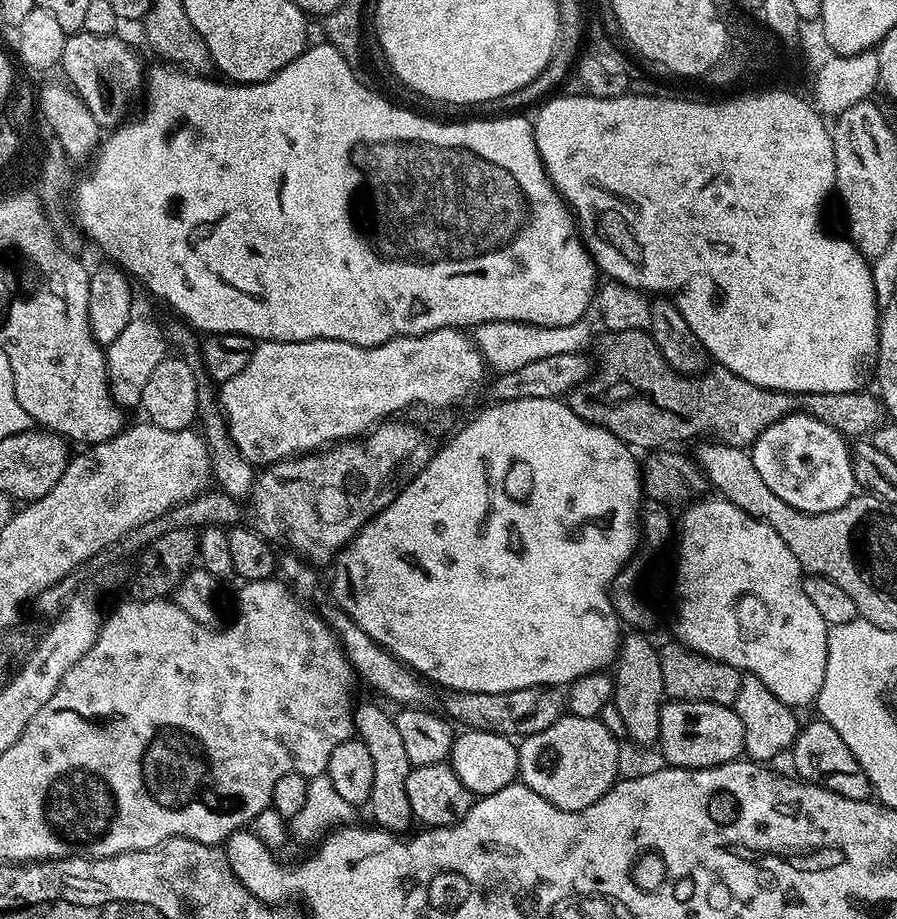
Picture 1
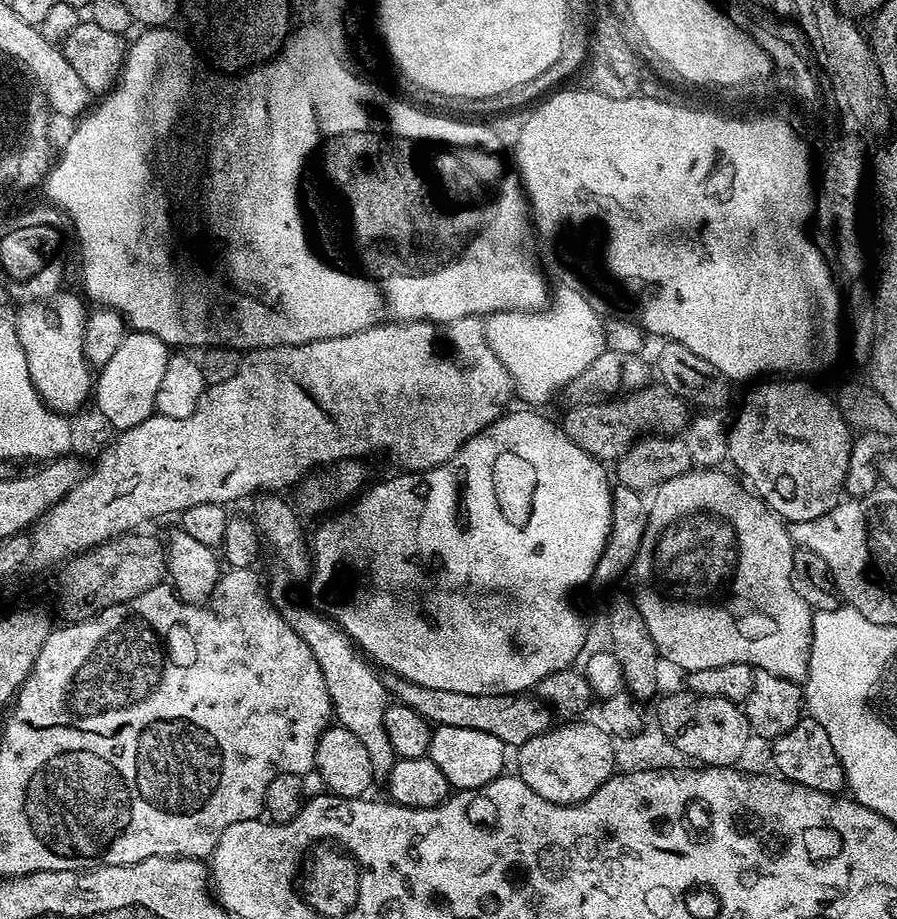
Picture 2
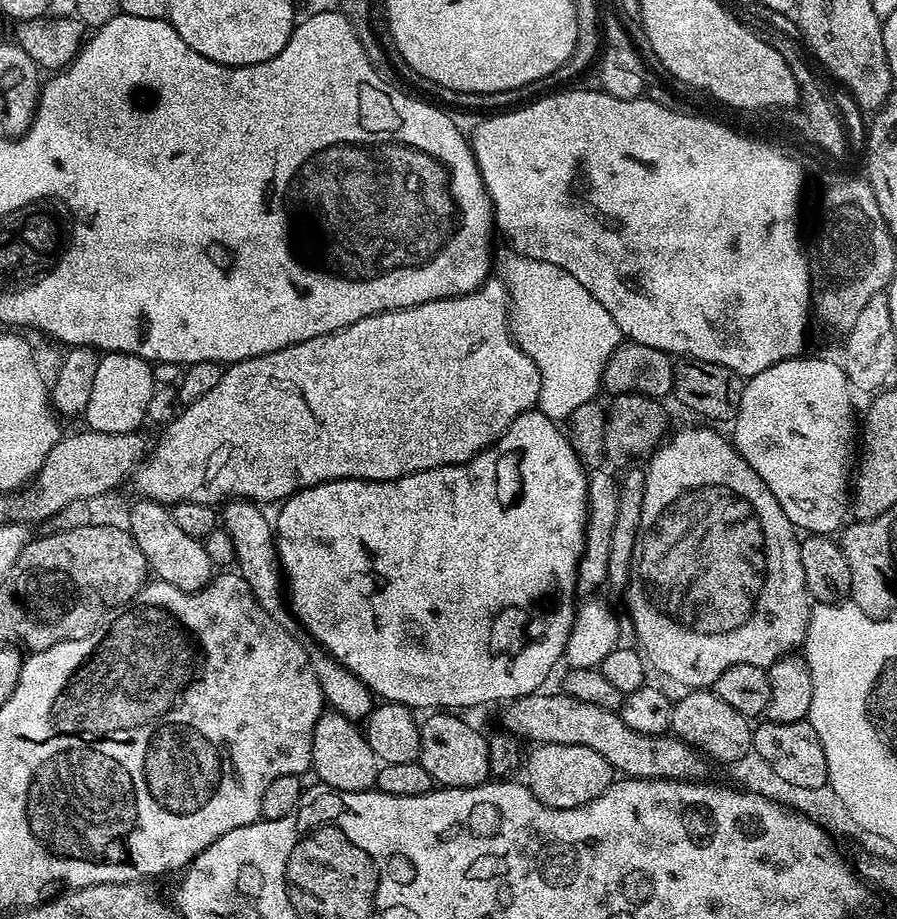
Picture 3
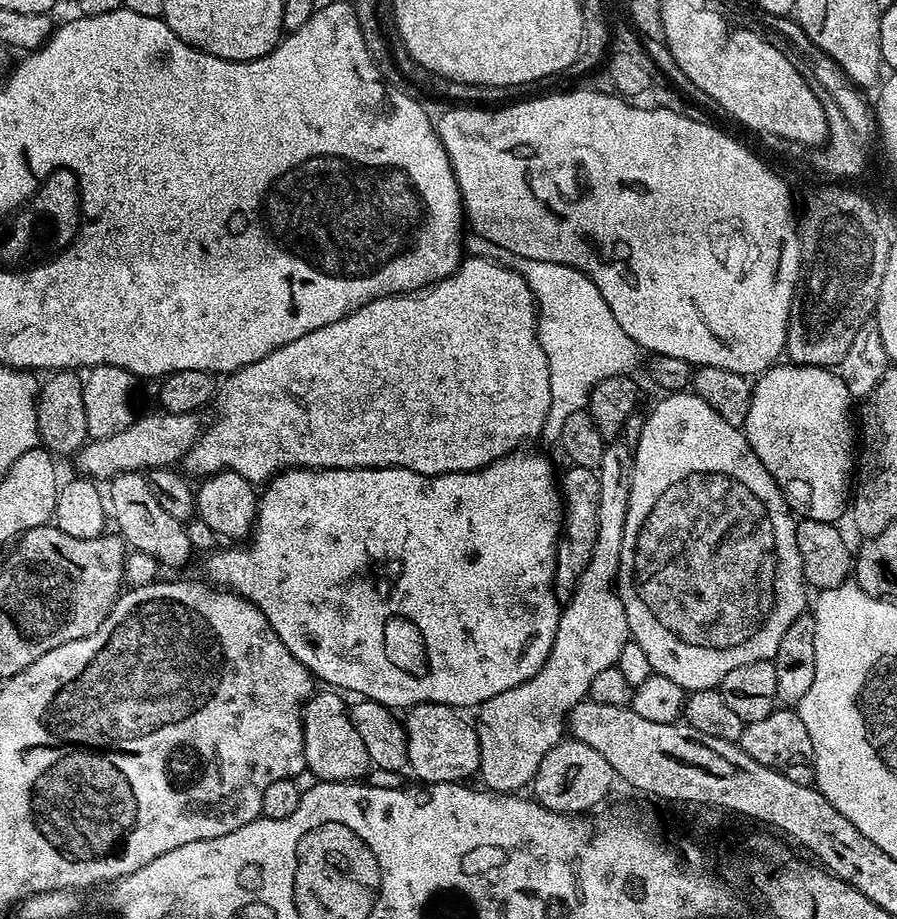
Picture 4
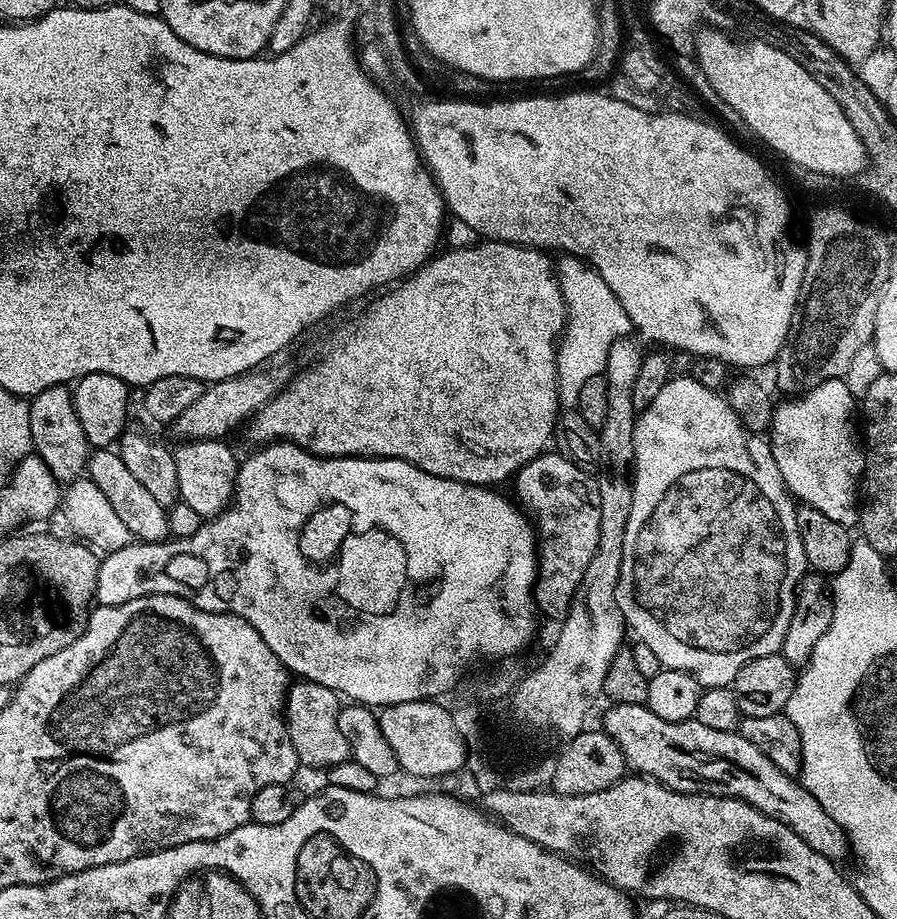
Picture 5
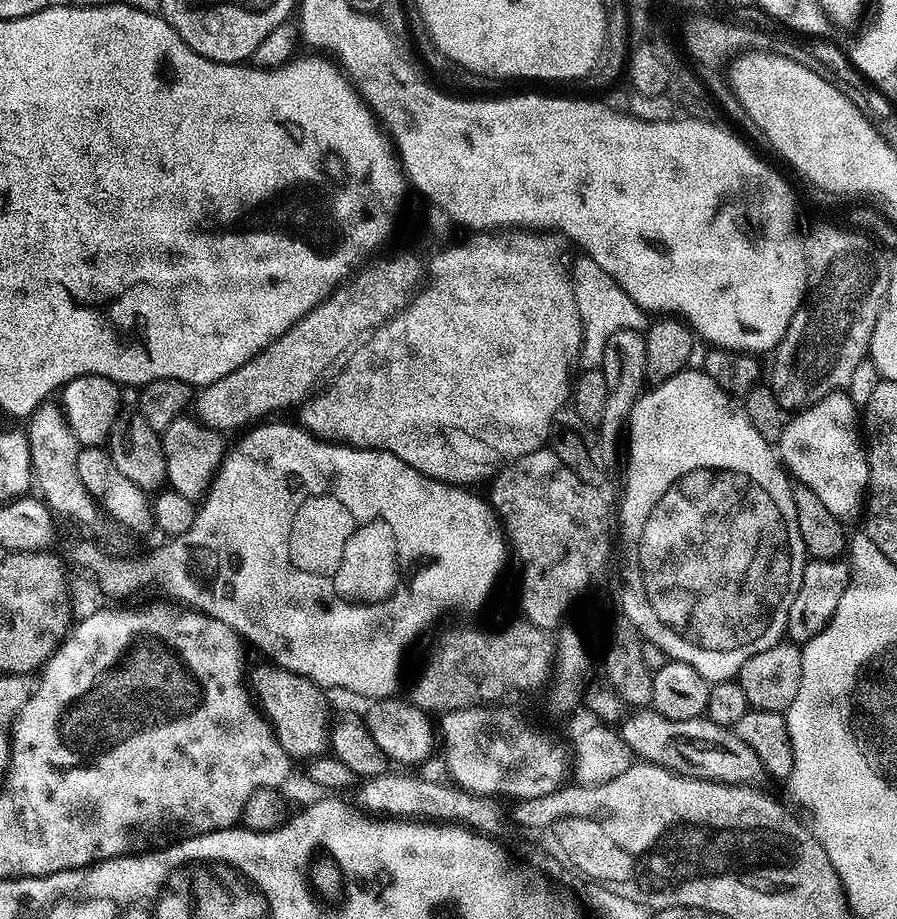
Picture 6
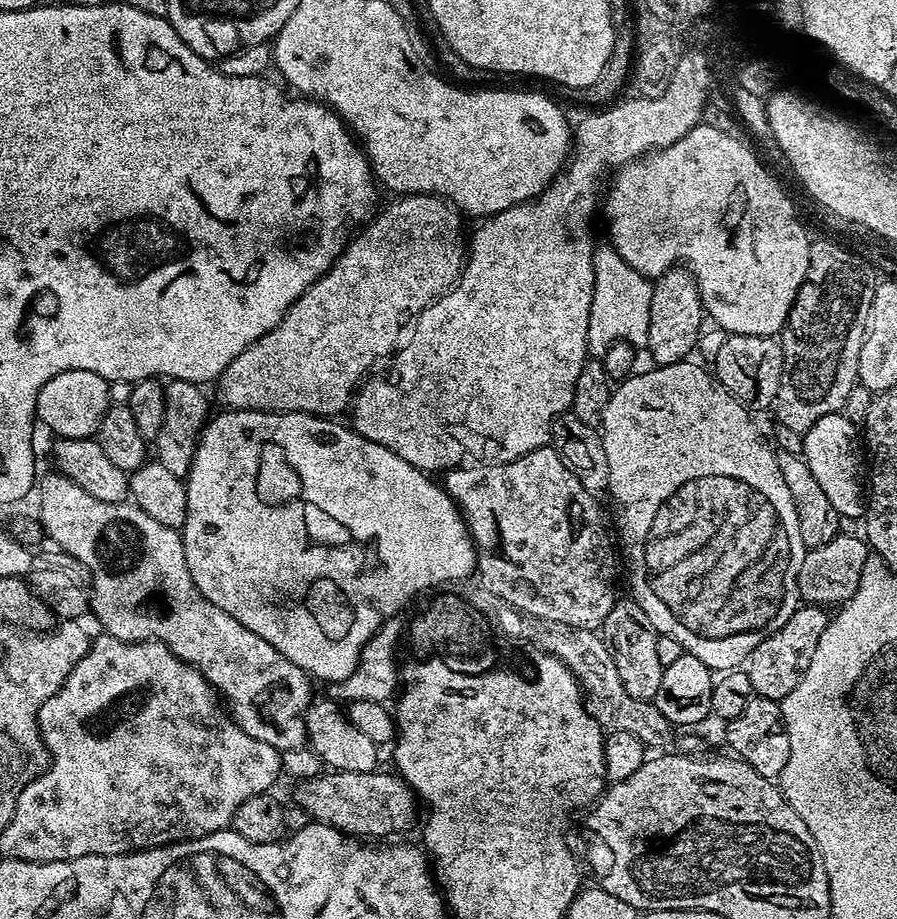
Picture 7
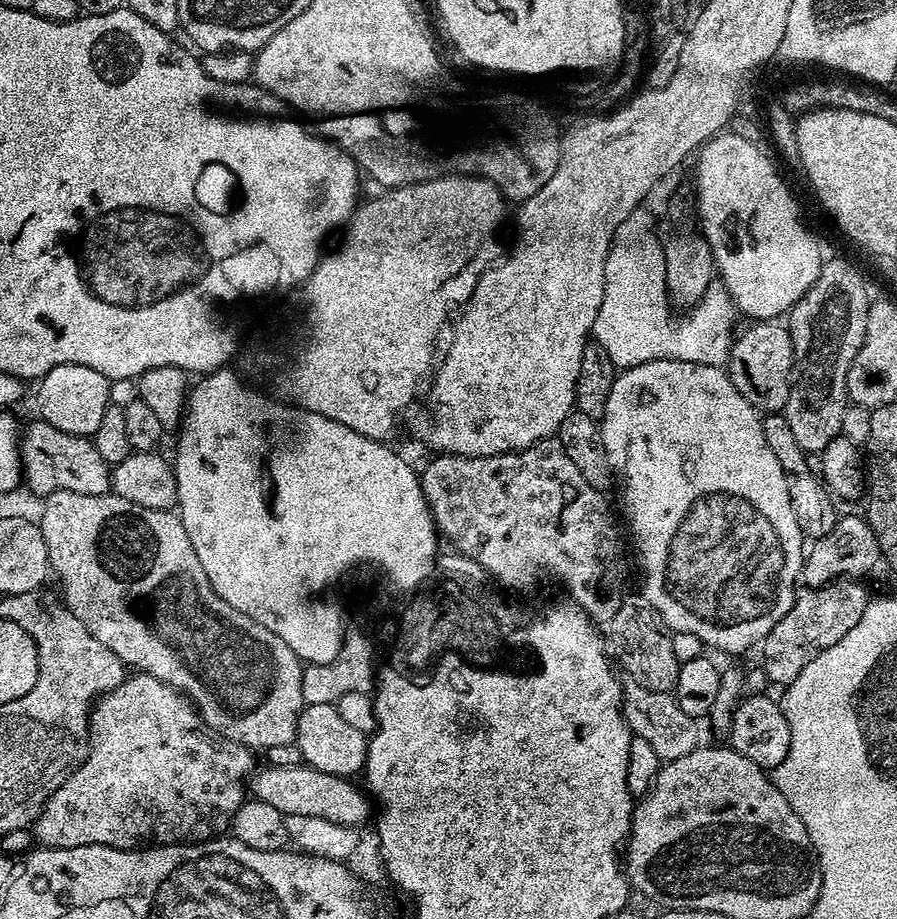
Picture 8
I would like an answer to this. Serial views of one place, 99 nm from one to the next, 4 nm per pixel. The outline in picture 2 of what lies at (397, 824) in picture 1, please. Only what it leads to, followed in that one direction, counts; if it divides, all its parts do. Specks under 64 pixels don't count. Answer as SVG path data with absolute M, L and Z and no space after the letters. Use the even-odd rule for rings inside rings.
M276 580L266 588L268 598L272 601L280 617L288 623L290 630L298 634L298 638L310 646L310 654L314 654L314 662L322 670L322 678L326 682L326 694L330 694L332 715L339 727L350 730L358 742L362 742L370 757L373 777L387 777L388 771L396 765L397 755L394 746L390 746L390 737L386 735L384 715L390 703L390 693L385 681L379 680L372 673L373 667L358 653L354 644L327 619L319 620L312 612L307 612L294 597L288 593L288 588L282 581Z

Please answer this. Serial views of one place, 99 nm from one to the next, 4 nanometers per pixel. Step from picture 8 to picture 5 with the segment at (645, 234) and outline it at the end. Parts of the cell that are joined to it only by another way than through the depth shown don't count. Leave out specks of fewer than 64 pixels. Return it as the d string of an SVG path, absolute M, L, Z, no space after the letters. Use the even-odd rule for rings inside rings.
M564 254L561 257L561 260L558 260L555 265L555 270L556 280L560 283L564 299L566 323L556 345L556 393L560 404L565 409L572 410L576 408L580 397L580 387L590 378L605 375L610 346L614 345L614 342L618 342L619 339L627 337L633 331L633 326L626 310L622 310L622 302L618 302L618 298L614 298L614 290L610 290L610 286L606 286L606 282L602 282L602 274L598 274L595 268L576 256Z

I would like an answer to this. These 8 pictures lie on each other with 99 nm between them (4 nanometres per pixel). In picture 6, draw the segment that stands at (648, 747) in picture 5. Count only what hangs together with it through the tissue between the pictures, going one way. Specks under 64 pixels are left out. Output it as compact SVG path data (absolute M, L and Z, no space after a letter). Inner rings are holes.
M636 710L623 721L622 735L630 750L641 761L650 764L661 764L680 776L692 776L696 780L717 780L723 784L752 784L762 769L758 756L738 738L731 728L723 728L706 718L698 720L668 720L654 710Z

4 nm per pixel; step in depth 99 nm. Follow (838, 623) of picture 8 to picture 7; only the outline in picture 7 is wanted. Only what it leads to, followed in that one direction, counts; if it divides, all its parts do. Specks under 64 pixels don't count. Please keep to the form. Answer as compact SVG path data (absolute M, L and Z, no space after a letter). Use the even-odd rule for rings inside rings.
M804 604L797 608L794 614L790 614L790 618L786 622L786 626L782 626L782 630L774 630L774 634L770 634L770 638L766 638L748 655L746 671L756 695L779 702L788 697L790 690L794 690L794 686L798 686L798 682L802 682L802 678L810 666L810 658L814 658L814 650L818 650L818 638L822 638L822 634L828 626L830 616L829 613L824 612L827 611L823 607Z

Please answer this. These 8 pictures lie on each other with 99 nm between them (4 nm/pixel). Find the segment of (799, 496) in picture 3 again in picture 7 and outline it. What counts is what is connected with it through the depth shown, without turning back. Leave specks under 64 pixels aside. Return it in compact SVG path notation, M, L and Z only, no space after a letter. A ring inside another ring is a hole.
M843 411L826 414L826 418L820 418L818 422L814 422L814 426L810 426L808 432L803 433L803 441L804 461L810 466L810 474L814 474L814 478L818 478L818 482L822 485L826 498L830 498L834 510L838 510L838 514L845 521L856 519L859 521L866 512L866 456L862 451L862 436L857 425L844 416Z

